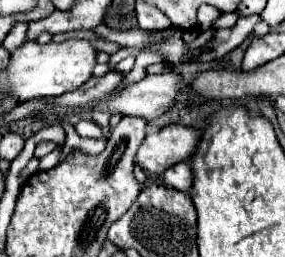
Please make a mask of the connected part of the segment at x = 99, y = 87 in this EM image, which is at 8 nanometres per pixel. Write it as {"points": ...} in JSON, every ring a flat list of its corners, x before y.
{"points":[[109,70,101,78,91,76,81,88,77,88,75,92,67,92,67,96,59,96,59,100,63,100,63,104,87,104,87,100,95,100,95,96,105,96,107,92,115,90,123,82,123,78,125,74,113,70]]}

